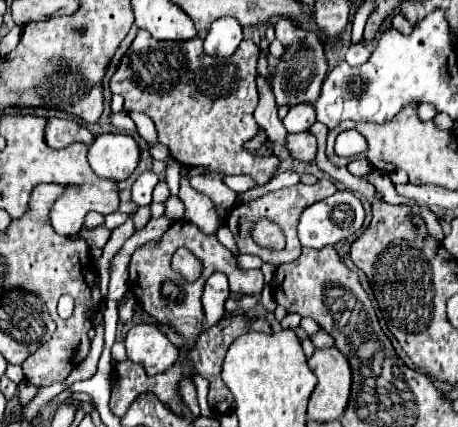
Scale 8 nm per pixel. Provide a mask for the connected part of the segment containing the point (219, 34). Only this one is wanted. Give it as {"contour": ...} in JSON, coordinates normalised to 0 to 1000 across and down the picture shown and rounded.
{"contour":[[[511,40],[472,44],[445,91],[445,119],[472,133],[502,133],[528,96],[528,63]]]}

